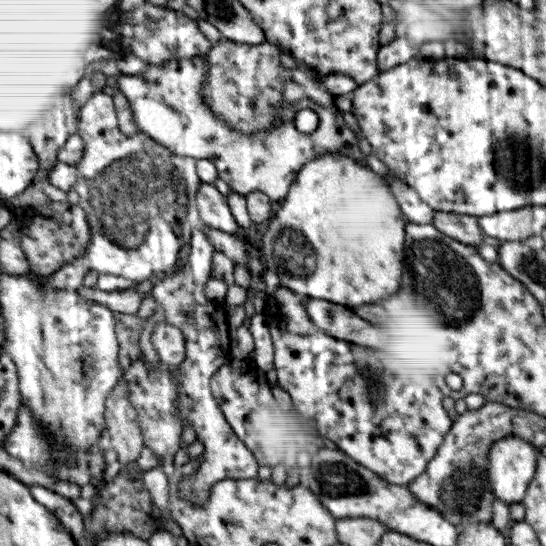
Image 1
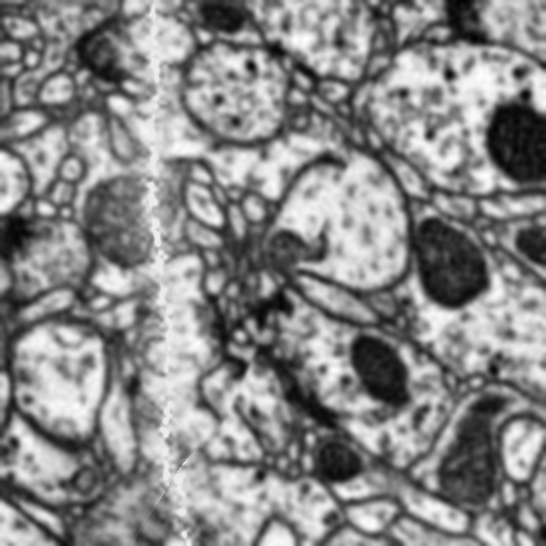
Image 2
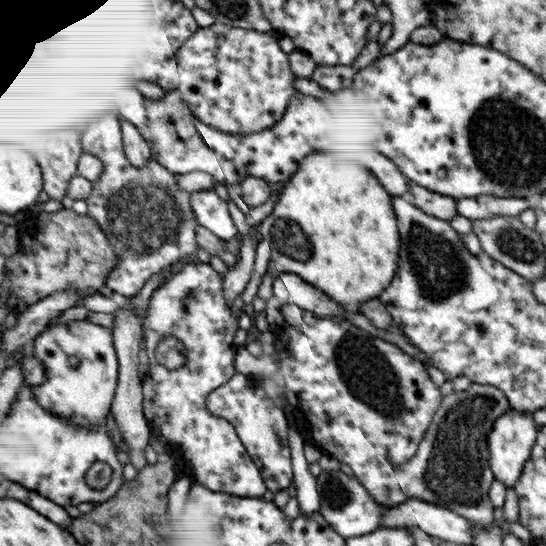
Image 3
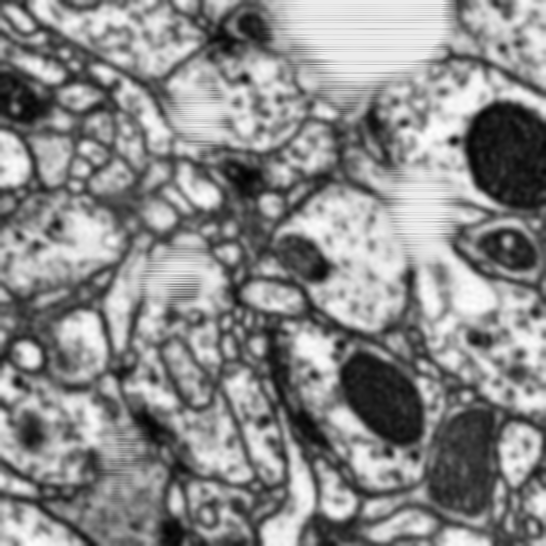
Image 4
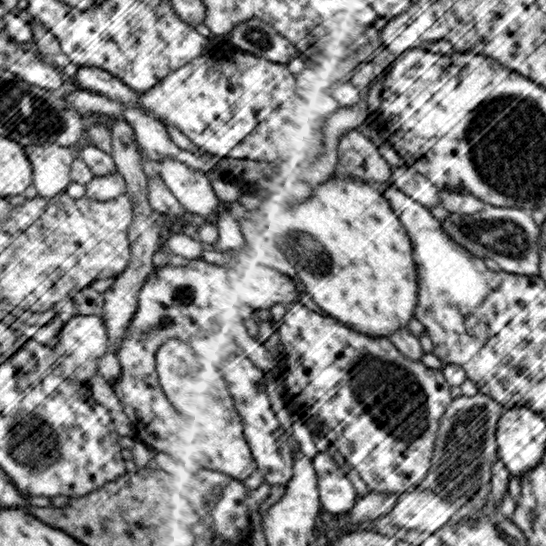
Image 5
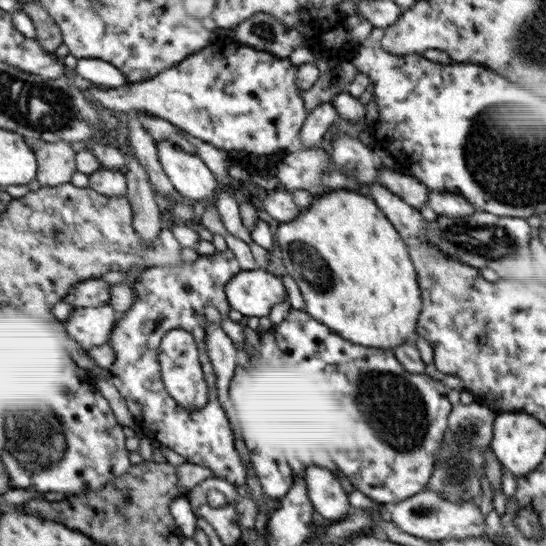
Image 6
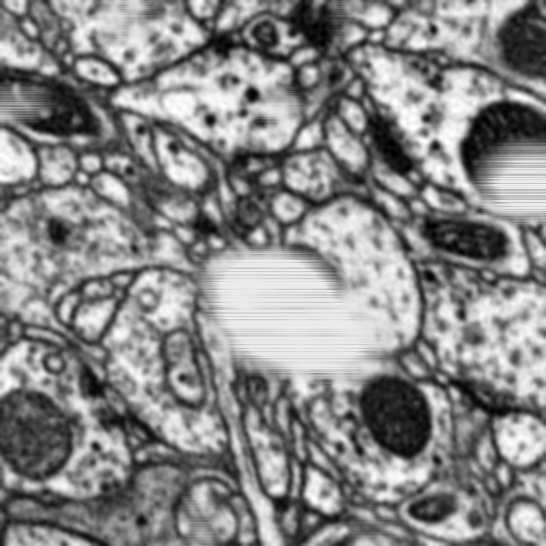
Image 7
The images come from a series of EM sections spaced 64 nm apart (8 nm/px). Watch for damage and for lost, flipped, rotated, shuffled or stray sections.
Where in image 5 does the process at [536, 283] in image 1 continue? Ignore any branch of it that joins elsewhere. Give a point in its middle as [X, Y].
[508, 235]

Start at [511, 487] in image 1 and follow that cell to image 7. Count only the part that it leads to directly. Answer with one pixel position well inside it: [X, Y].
[522, 438]

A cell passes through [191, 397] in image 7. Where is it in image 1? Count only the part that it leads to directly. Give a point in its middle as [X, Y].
[241, 387]

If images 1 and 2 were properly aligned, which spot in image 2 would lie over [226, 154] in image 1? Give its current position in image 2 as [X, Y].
[220, 156]

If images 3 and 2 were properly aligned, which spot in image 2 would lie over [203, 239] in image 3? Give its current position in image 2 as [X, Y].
[189, 226]

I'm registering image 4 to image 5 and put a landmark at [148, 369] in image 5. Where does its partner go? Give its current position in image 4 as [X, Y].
[150, 361]

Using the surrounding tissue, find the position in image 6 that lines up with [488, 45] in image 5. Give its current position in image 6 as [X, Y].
[486, 53]

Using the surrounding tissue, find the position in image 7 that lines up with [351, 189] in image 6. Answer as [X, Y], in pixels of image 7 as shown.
[351, 189]

